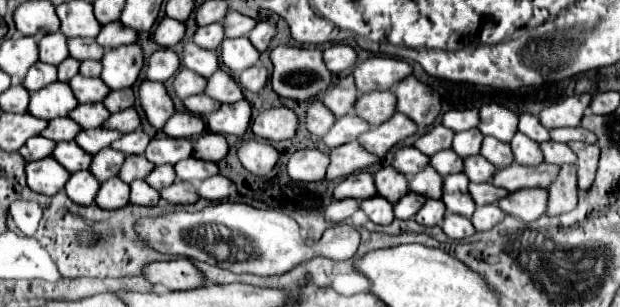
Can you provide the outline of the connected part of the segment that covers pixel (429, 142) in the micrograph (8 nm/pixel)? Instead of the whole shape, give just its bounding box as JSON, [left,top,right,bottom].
[415,124,455,156]

